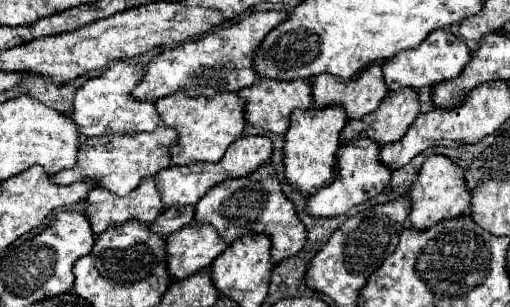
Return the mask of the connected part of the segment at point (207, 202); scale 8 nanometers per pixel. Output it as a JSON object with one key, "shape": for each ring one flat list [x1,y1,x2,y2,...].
{"shape":[[270,163,240,179,226,179,212,187,198,203,194,219,216,227,218,235,230,245,244,233,264,233,272,239,272,259,282,261,296,255,306,243,306,229,300,223,292,201,282,193,276,171]]}

